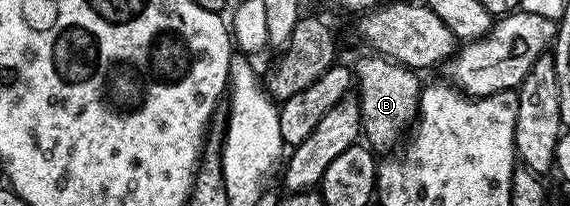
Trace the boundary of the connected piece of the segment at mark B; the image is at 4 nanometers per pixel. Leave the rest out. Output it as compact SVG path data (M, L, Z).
M381 55L370 56L372 57L362 57L352 65L352 73L356 78L356 93L358 89L356 100L360 107L362 133L371 149L390 151L403 140L402 128L415 124L418 98L422 95L424 85L423 82L418 82L419 74L415 70L400 64L399 61L392 61Z

